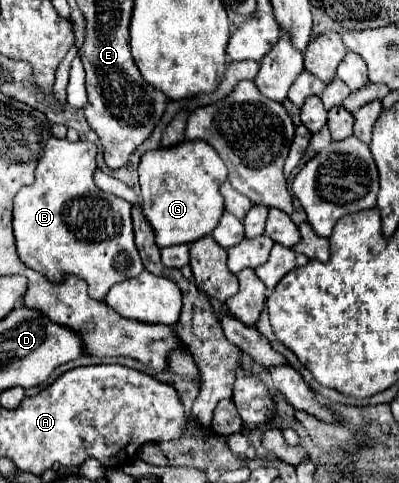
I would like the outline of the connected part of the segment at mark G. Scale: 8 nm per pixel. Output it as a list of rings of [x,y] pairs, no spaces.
[[[203,140],[177,144],[175,148],[159,148],[145,152],[139,164],[139,184],[143,194],[143,214],[155,230],[159,248],[191,244],[207,236],[219,224],[225,212],[219,186],[227,180],[227,166]]]

